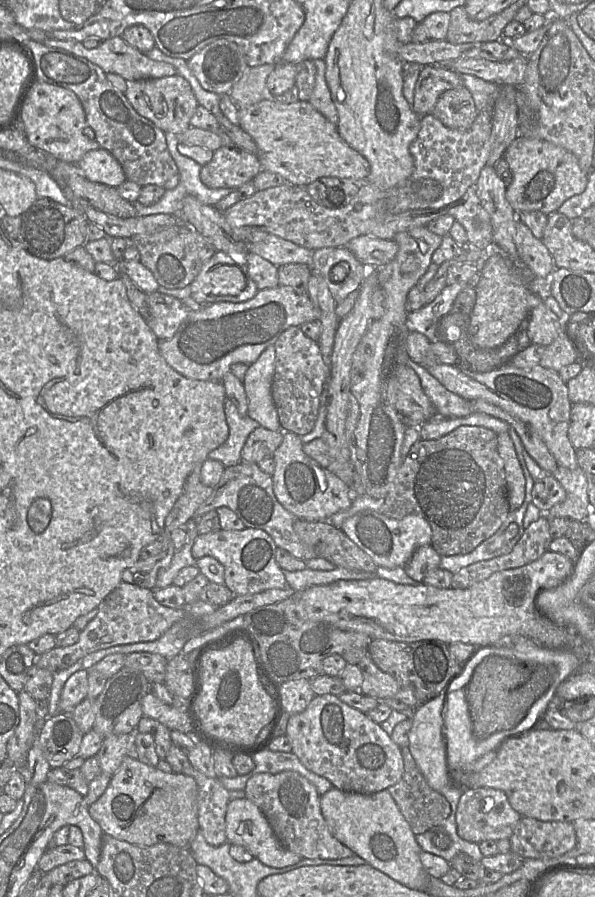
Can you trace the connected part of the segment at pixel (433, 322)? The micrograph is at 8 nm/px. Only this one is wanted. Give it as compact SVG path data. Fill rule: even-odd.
M469 283L447 285L432 302L409 312L406 319L409 331L422 333L430 342L442 340L438 333L439 323L451 312L457 295L467 286Z

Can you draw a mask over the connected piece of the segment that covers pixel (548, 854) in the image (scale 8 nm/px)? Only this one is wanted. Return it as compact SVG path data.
M521 817L510 837L511 852L523 859L553 860L577 843L572 822L541 821Z

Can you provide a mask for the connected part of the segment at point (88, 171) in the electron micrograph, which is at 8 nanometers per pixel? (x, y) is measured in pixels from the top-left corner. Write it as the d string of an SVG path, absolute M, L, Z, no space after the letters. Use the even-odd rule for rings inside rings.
M100 147L87 152L77 166L89 181L112 188L119 187L127 180L119 162Z

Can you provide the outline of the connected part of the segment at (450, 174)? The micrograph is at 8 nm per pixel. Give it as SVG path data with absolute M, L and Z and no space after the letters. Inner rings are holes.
M494 106L485 107L465 131L446 127L432 113L420 116L420 130L409 147L414 161L411 176L390 190L380 190L362 182L355 197L343 208L321 206L308 194L307 187L284 183L256 191L225 210L223 215L234 237L241 241L246 242L251 232L261 230L312 251L345 247L353 238L368 234L388 216L409 210L439 209L459 200L476 183L482 168L487 165L493 113Z

